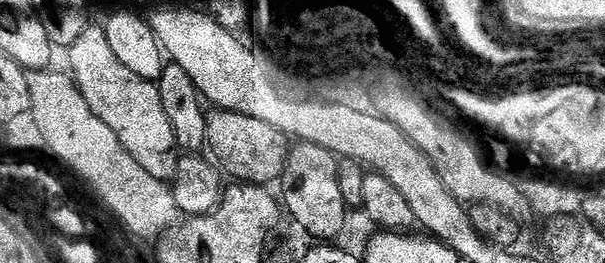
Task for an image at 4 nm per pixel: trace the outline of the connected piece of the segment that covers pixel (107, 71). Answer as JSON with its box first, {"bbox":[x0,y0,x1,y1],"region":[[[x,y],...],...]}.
{"bbox":[69,25,181,183],"region":[[[88,25],[87,30],[69,47],[69,54],[69,73],[81,96],[85,96],[85,104],[93,108],[93,116],[113,128],[117,140],[121,140],[129,156],[133,156],[133,160],[137,160],[137,164],[141,164],[149,176],[170,183],[179,167],[181,151],[176,145],[169,119],[165,116],[158,85],[129,72],[129,68],[117,60],[102,25]]]}

